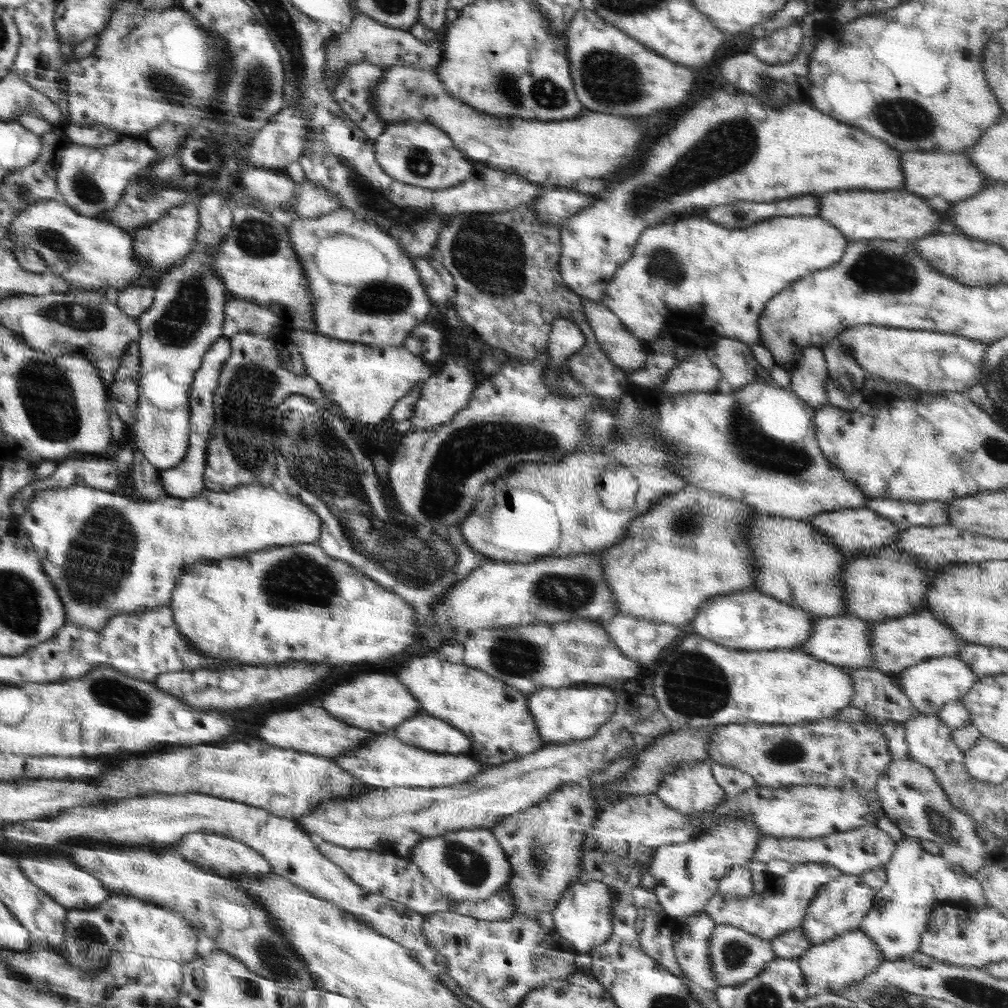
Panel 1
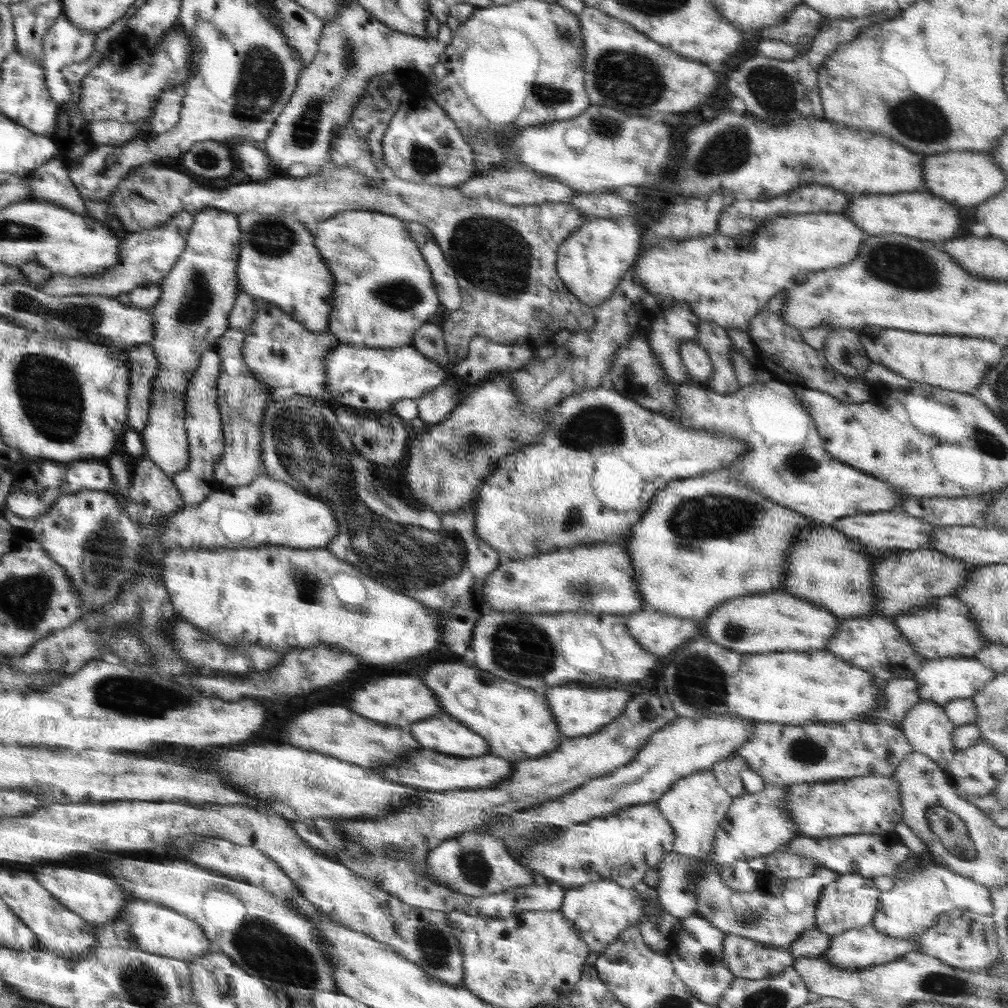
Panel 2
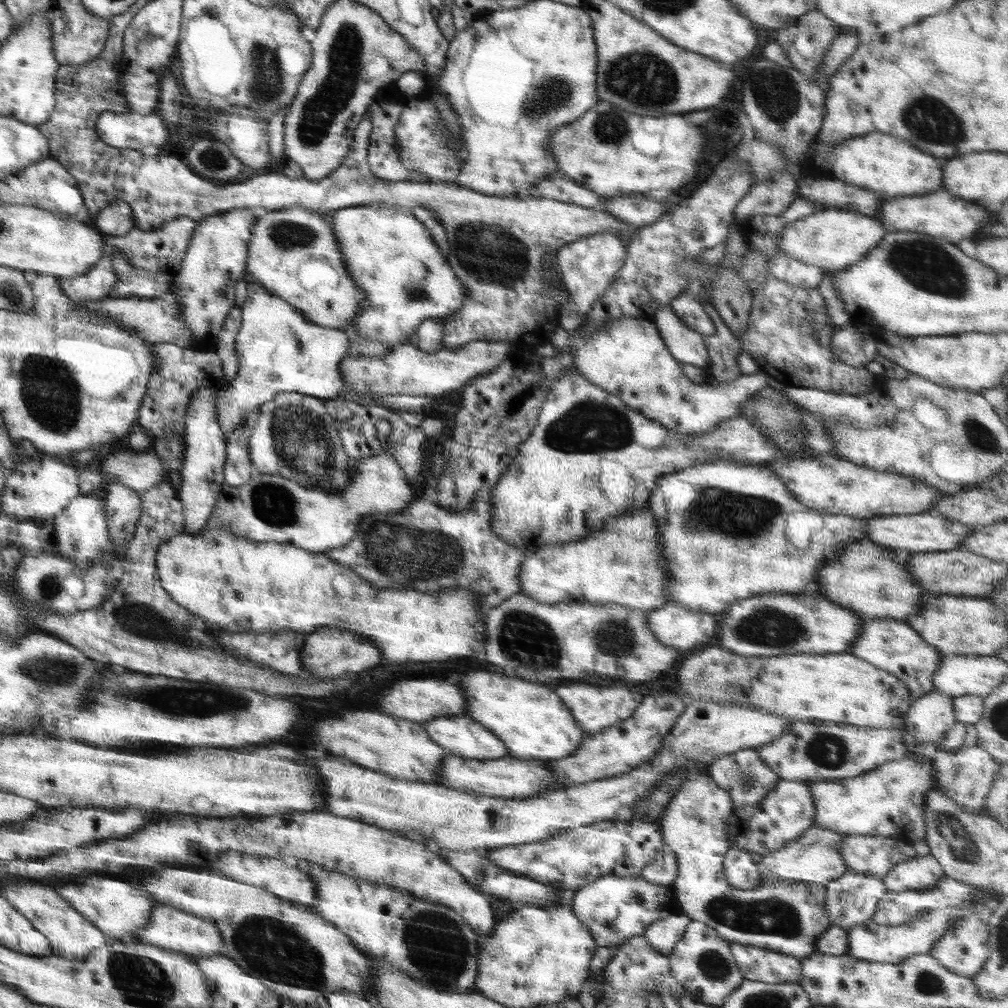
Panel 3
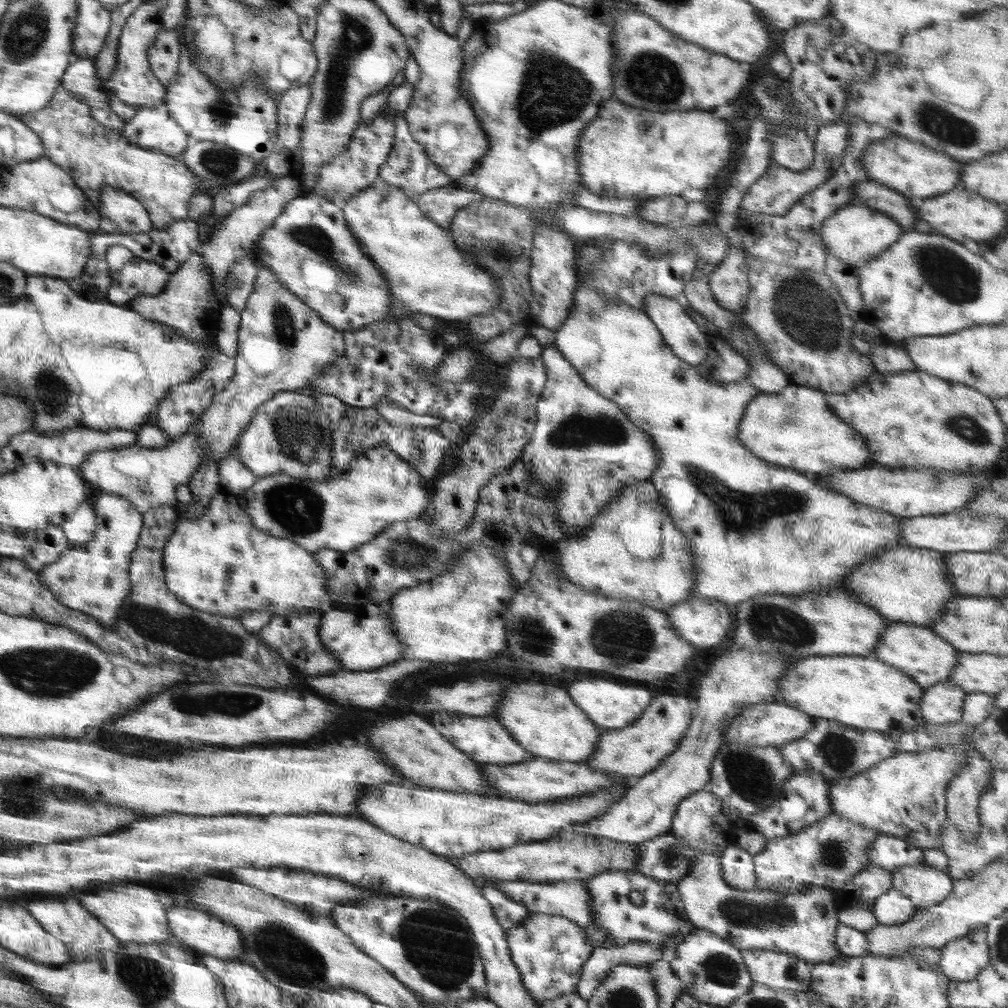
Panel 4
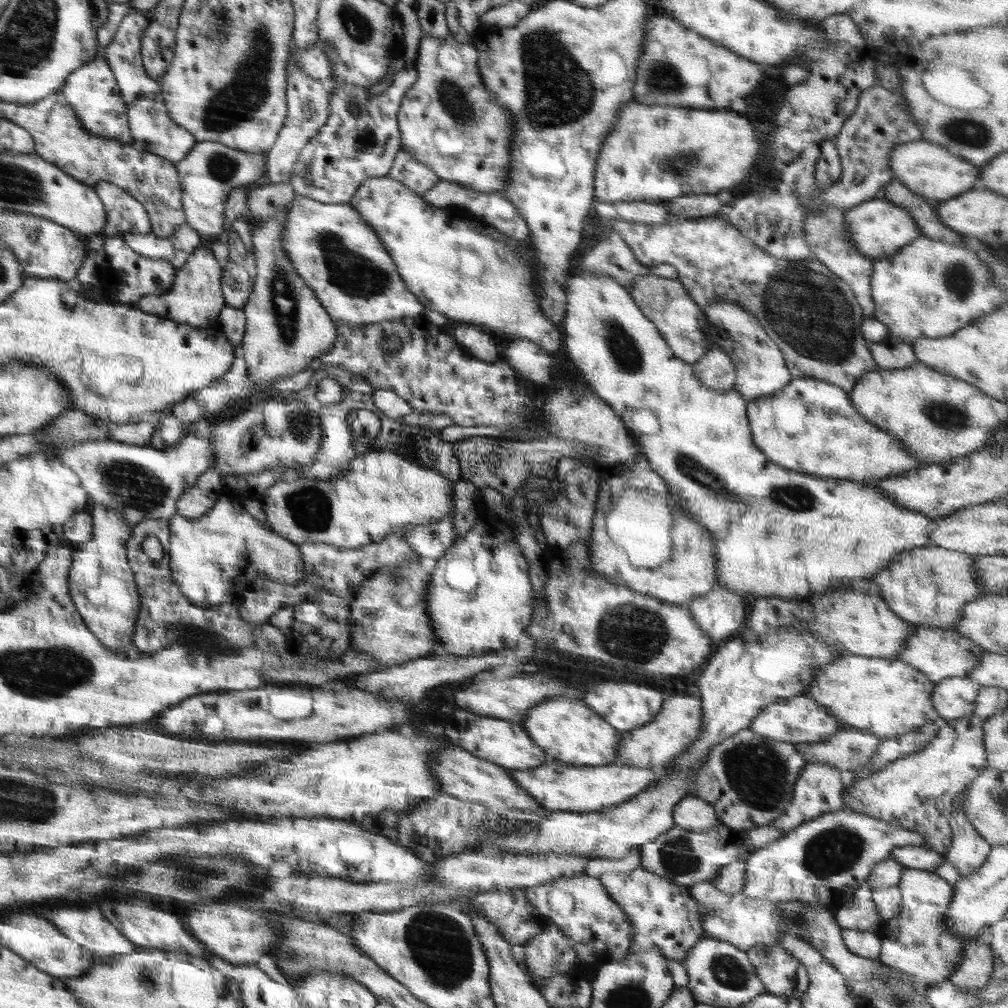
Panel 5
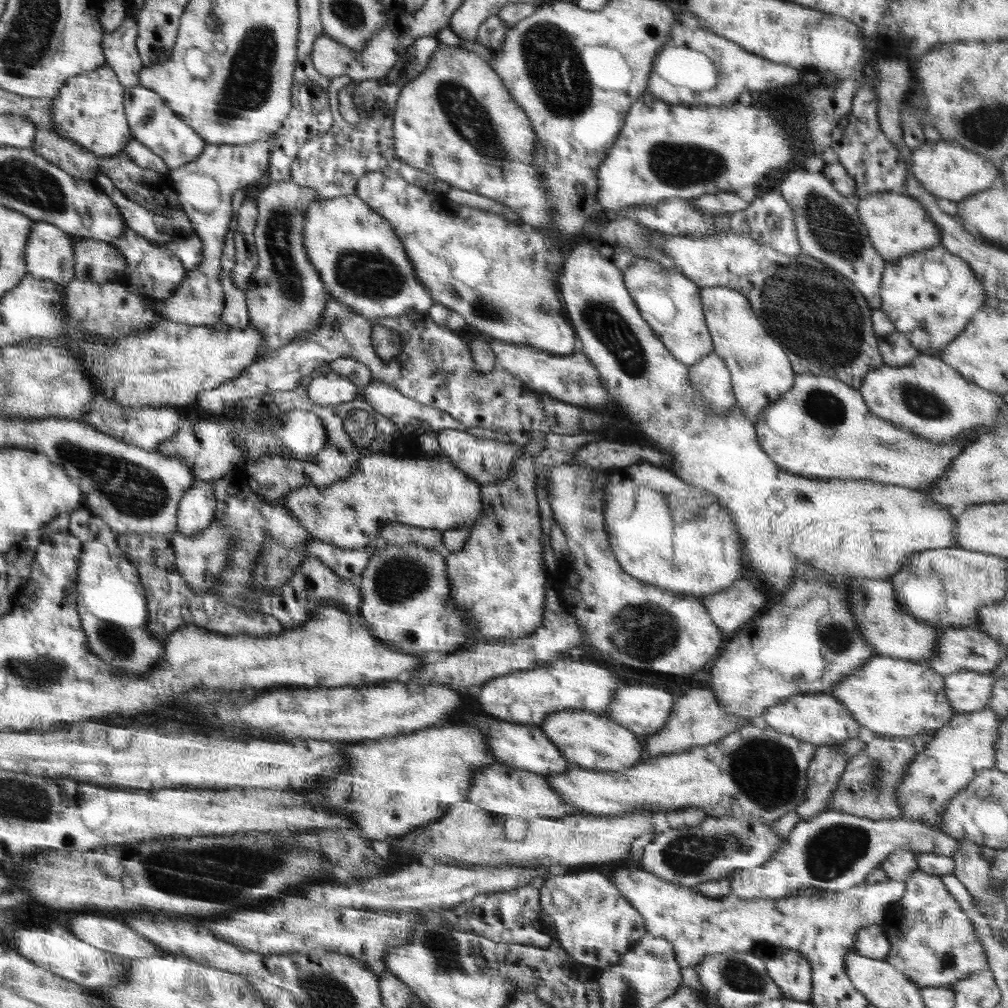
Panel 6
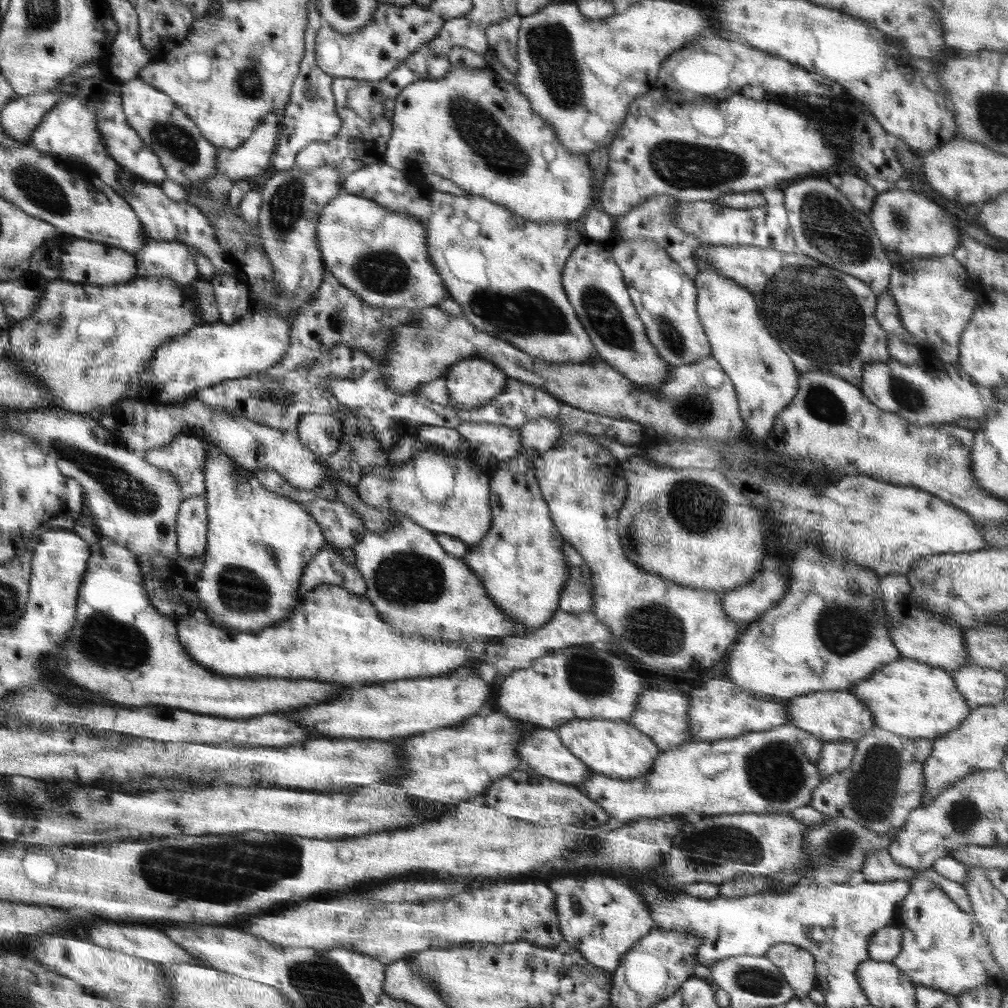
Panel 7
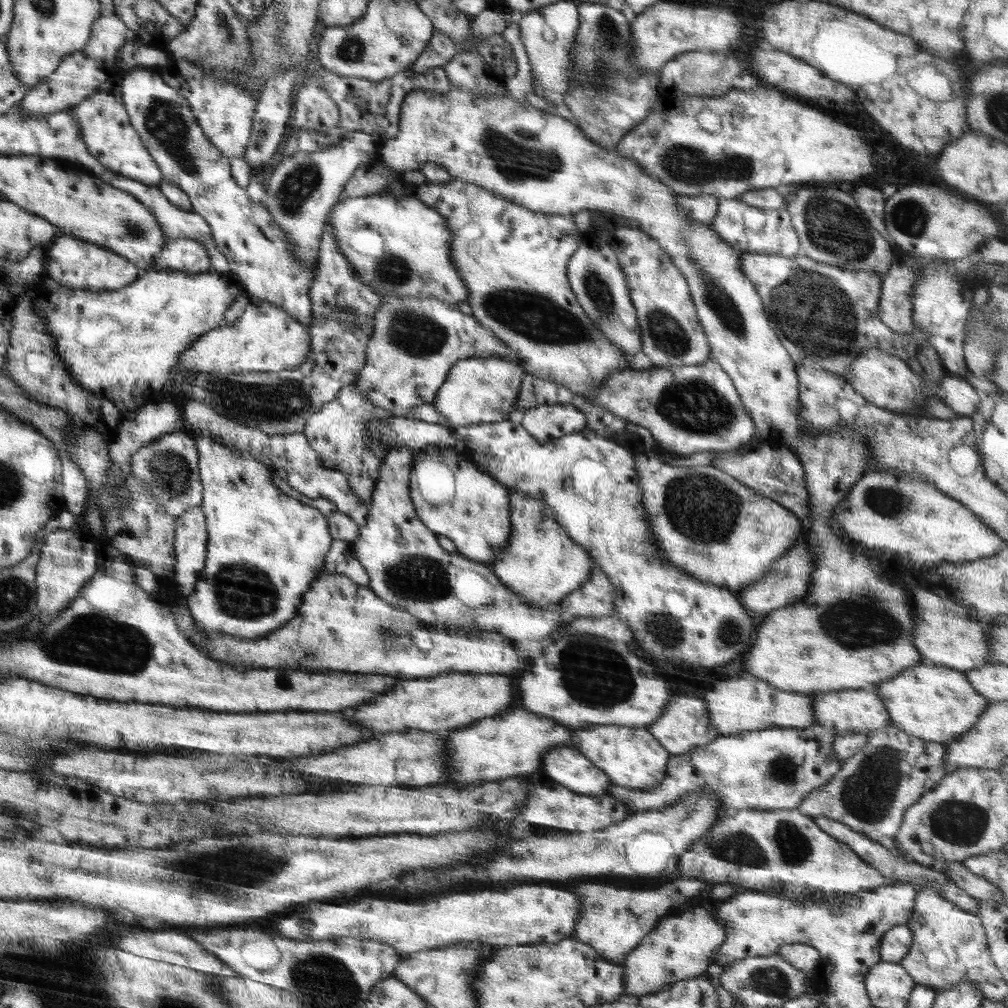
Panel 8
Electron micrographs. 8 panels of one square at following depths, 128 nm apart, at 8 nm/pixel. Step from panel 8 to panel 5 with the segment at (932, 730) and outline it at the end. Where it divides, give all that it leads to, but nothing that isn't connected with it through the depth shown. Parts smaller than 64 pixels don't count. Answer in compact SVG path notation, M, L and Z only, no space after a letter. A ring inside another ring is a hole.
M844 654L820 668L803 694L824 705L828 713L846 726L883 739L908 734L930 723L941 723L932 703L934 688L935 683L923 672L902 659Z

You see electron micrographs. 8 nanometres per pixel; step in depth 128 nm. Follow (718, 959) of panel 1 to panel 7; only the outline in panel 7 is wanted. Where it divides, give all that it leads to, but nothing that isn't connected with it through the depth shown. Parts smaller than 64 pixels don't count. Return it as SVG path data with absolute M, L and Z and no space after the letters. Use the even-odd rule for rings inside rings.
M780 943L772 946L764 956L778 967L795 997L808 996L817 976L814 955L809 950L790 943Z

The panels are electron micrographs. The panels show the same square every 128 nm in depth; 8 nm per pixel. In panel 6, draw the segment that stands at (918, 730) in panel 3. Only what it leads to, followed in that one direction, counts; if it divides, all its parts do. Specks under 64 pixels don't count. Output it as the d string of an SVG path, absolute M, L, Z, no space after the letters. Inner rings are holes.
M962 669L945 676L946 696L954 714L986 707L992 698L992 686L997 680L988 673Z

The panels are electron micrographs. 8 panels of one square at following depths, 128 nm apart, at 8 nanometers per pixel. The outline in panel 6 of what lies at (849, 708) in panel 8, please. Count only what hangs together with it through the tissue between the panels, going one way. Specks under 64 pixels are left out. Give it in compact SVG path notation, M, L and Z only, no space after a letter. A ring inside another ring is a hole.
M805 693L787 697L772 707L763 711L760 725L774 728L785 735L792 735L804 742L814 743L817 747L822 745L836 745L858 737L862 730L860 723L854 719L852 712L836 699L832 693Z

